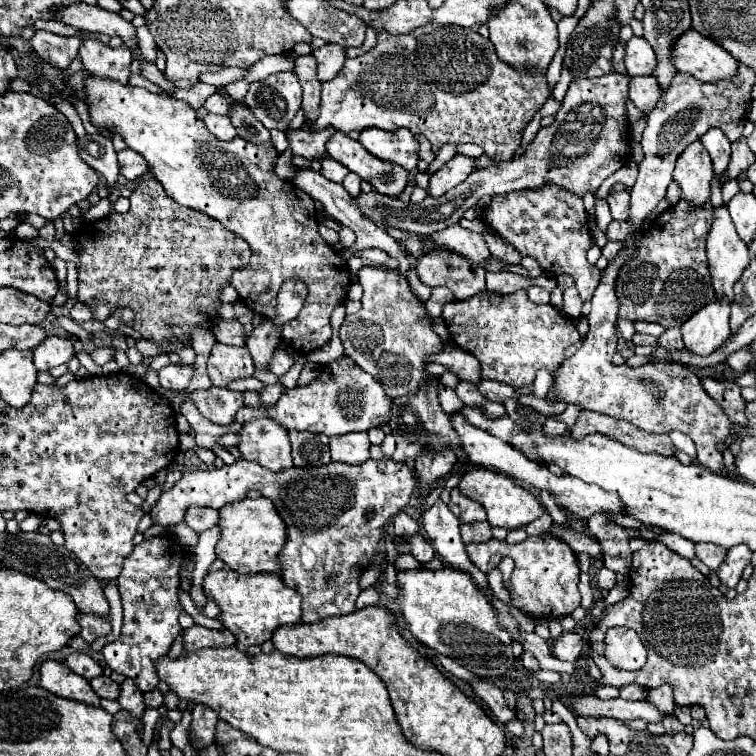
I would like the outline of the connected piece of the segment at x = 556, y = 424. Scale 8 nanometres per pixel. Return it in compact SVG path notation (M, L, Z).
M558 415L548 417L544 425L546 425L546 427L544 427L544 431L546 431L550 437L558 437L558 435L562 435L562 433L566 433L566 431L568 431L568 427L564 427L564 423L558 419Z

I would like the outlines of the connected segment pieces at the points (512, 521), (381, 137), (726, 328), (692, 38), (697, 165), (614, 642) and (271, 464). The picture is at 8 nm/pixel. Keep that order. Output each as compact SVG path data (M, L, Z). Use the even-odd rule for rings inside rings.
M470 467L464 477L460 479L460 491L472 499L476 499L488 513L488 523L492 527L504 527L504 529L522 529L528 523L540 519L546 509L544 505L540 505L538 497L534 493L530 493L528 489L520 487L514 483L514 479L510 479L504 473L496 473L490 471L486 467Z
M364 129L360 131L358 141L364 145L366 151L372 155L392 161L396 165L402 165L404 169L416 169L420 155L420 143L416 135L408 133L408 129L396 129L396 131L382 131L382 129Z
M726 297L704 305L704 309L694 313L682 325L684 345L698 355L710 355L730 337L732 331L728 319L730 319L730 301Z
M688 29L676 39L670 57L678 71L690 73L692 77L706 83L730 79L738 65L730 53L694 29Z
M694 141L684 149L684 153L676 161L674 181L680 183L682 199L690 201L692 205L702 205L710 199L710 181L714 177L712 161L704 145Z
M612 627L607 631L604 643L606 659L618 669L634 671L640 669L646 661L646 647L632 629Z
M268 417L246 421L236 435L240 437L238 451L242 459L254 461L270 471L292 467L288 431L276 421Z

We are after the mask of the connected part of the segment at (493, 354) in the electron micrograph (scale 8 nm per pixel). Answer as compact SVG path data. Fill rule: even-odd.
M524 289L510 295L484 291L464 301L446 303L442 319L446 319L452 341L480 361L482 379L502 381L520 389L532 387L540 369L556 373L564 361L564 351L580 339L572 317L550 303L532 303Z

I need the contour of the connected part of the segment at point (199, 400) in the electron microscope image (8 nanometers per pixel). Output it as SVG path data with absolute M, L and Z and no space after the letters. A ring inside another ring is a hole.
M212 387L208 391L192 391L186 393L186 401L194 401L198 411L216 425L228 425L234 421L236 411L244 405L240 391L230 391L222 387Z

